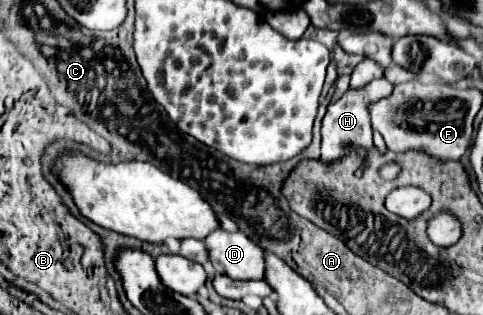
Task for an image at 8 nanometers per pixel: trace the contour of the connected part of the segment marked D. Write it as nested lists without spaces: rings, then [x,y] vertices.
[[[217,229],[205,239],[205,245],[217,273],[241,281],[265,277],[265,251],[245,233]]]

